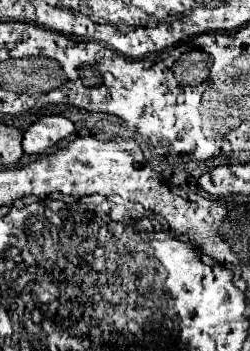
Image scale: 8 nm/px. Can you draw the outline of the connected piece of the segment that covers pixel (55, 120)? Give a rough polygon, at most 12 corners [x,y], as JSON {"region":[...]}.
{"region":[[61,114],[41,116],[23,132],[23,150],[45,148],[73,134]]}

